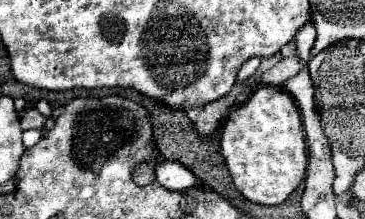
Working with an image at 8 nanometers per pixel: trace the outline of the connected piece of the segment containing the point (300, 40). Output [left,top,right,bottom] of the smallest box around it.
[294,19,316,59]

